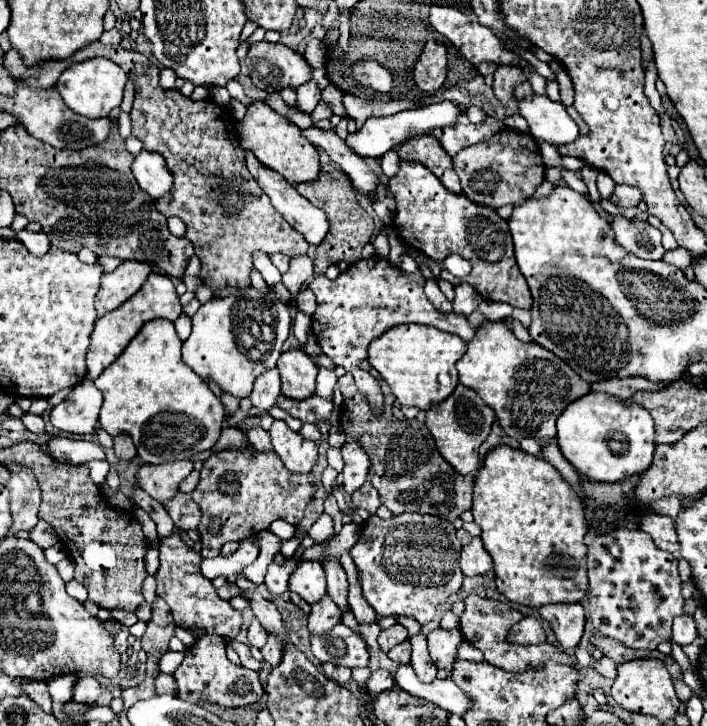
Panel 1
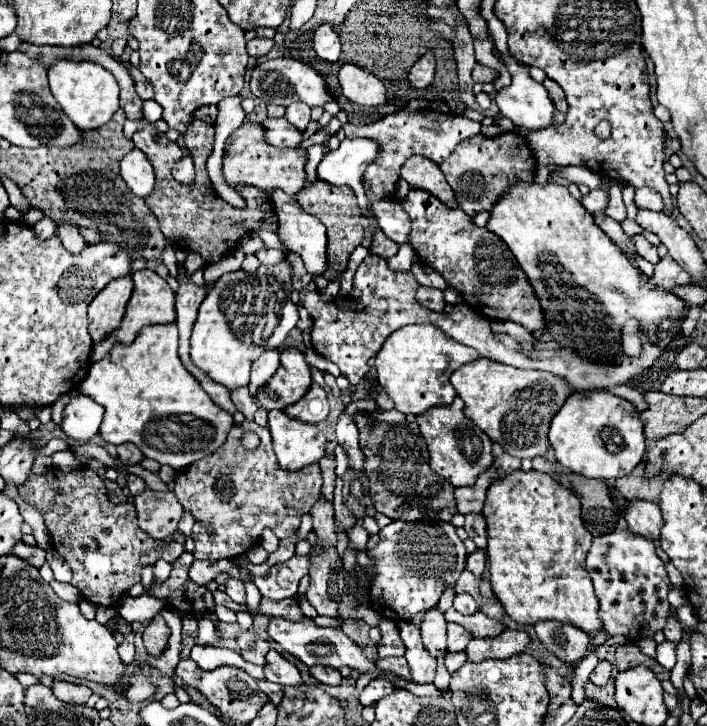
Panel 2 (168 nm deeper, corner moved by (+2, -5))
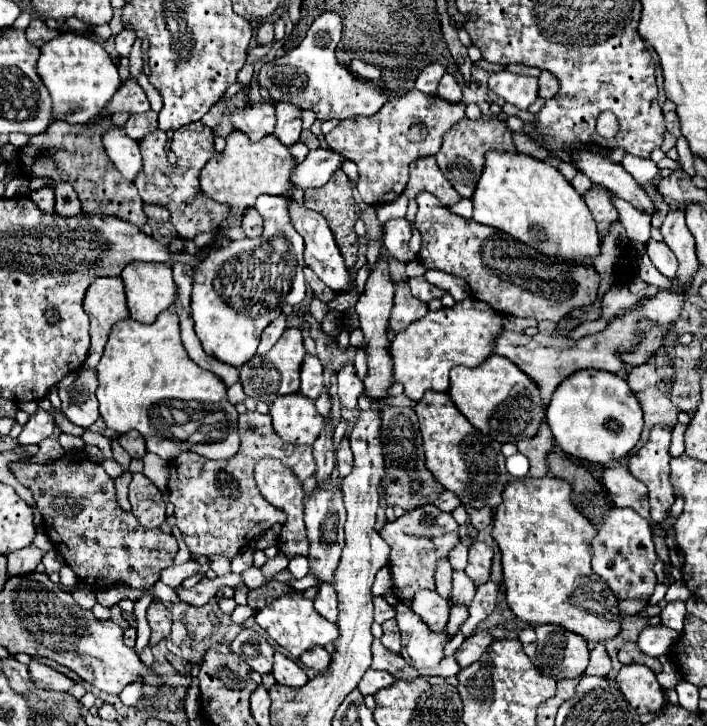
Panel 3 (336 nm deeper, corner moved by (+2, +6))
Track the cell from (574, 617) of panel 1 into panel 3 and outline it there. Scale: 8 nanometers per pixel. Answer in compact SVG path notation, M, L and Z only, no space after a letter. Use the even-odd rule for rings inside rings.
M554 624L536 626L538 648L534 668L548 678L578 678L588 666L588 642Z

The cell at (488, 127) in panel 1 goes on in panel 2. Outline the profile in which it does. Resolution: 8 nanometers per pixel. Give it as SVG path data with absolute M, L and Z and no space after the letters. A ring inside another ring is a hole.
M424 109L424 111L416 111L416 113L398 111L392 115L386 115L380 121L368 123L364 127L346 123L342 129L344 129L346 137L372 137L380 143L380 153L378 153L376 161L372 161L366 169L368 197L370 197L370 201L376 201L376 199L390 199L394 195L396 183L400 179L400 167L404 165L404 161L410 155L418 153L440 165L442 161L448 159L448 155L456 149L456 145L460 141L468 139L472 135L478 135L480 127L482 125L478 121L472 121L472 119L466 119L460 115L440 115L440 113Z

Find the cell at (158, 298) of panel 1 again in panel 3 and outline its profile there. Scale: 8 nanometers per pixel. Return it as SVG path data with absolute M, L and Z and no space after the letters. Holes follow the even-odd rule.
M132 262L124 266L120 278L124 282L130 316L136 322L154 322L176 298L170 264Z

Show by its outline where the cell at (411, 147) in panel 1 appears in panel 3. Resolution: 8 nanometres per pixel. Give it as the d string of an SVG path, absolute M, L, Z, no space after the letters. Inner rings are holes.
M434 156L418 158L410 164L410 180L406 184L404 194L408 198L414 198L418 192L434 194L440 200L440 204L444 204L444 206L452 206L452 204L460 202L460 194L442 176Z

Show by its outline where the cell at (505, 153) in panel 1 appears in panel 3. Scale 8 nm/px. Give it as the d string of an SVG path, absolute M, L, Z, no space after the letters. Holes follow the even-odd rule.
M482 116L478 120L470 120L470 118L462 118L458 124L454 124L442 140L442 148L436 154L436 162L438 168L442 170L442 174L446 176L446 180L454 186L454 190L462 196L462 198L470 198L474 194L476 182L482 174L482 166L484 166L484 154L488 150L514 150L512 144L512 134L506 128L506 124L502 120L498 120L496 116Z

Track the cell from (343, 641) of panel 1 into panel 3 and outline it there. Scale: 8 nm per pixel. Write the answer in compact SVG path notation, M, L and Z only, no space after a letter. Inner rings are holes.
M292 590L288 594L282 594L278 598L274 598L270 604L266 604L264 608L260 608L254 614L254 620L260 628L266 630L266 634L282 648L286 648L294 658L298 658L302 652L310 650L312 646L326 646L332 644L338 638L338 628L336 624L328 622L326 618L322 618L314 606L312 600L304 596L304 592L300 590Z

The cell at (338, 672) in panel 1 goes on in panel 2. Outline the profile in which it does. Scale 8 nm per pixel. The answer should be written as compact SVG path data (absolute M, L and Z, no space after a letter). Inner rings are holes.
M316 665L316 667L310 667L310 673L312 673L312 677L316 677L324 685L340 685L342 683L340 671L338 669L332 669L332 667Z

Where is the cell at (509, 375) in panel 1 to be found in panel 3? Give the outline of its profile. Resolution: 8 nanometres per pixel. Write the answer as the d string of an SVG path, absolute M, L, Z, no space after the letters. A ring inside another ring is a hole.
M498 354L490 356L490 360L486 360L478 368L452 368L448 396L470 424L474 424L480 432L492 436L492 440L500 444L532 438L544 418L538 386L524 372L520 372L516 364Z

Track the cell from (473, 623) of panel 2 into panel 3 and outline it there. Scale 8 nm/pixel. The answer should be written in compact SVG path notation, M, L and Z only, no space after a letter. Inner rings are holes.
M446 558L438 560L435 571L436 592L443 598L448 598L452 589L453 569Z

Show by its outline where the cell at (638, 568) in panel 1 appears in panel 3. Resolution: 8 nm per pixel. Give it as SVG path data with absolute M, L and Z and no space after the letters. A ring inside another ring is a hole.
M614 508L608 518L604 518L596 538L592 540L592 568L606 580L618 600L652 596L656 586L656 558L650 524L632 508Z

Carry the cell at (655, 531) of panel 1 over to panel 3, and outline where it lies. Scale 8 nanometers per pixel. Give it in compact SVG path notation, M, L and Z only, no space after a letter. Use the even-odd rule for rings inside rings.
M616 462L614 466L604 466L602 482L610 492L612 500L620 508L632 508L646 520L650 520L650 504L648 504L648 488L640 480L636 480L626 466Z

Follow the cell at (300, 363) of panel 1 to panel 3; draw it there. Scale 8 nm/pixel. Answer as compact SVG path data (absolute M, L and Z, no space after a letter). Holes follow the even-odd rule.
M286 328L280 340L274 344L274 348L266 354L254 354L248 364L240 368L240 384L244 386L246 396L252 396L256 400L262 400L266 404L272 404L276 394L294 394L300 388L300 366L302 358L306 356L304 344L302 344L302 332L298 328Z

